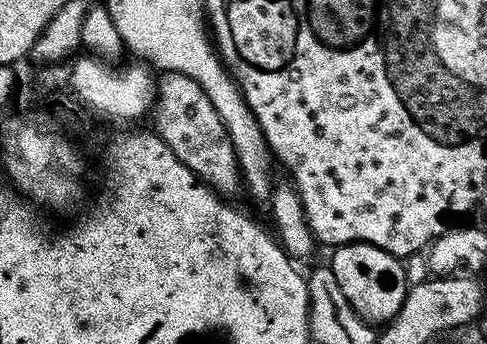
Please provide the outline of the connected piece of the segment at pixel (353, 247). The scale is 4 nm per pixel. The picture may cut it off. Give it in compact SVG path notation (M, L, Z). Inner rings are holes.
M359 241L337 246L331 253L333 255L331 261L328 261L328 267L333 271L340 291L358 316L371 323L388 323L392 320L406 298L408 280L406 269L402 266L405 264L388 251Z

